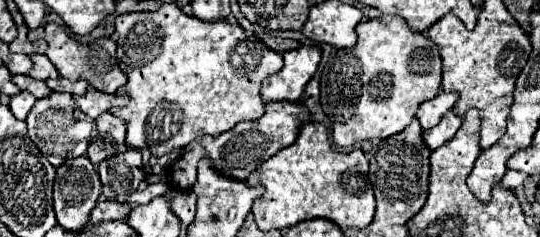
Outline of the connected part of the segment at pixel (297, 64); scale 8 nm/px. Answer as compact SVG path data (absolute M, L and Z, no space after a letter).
M301 45L283 53L285 65L279 73L265 77L261 87L263 101L297 101L313 77L317 63L321 59L321 49L317 45Z

